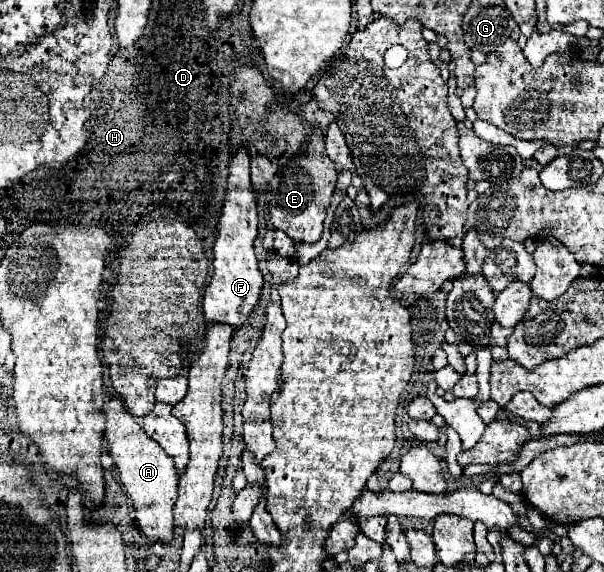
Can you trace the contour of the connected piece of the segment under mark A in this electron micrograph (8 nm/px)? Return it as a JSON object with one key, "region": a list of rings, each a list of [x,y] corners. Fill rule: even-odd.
{"region":[[[111,398],[105,404],[103,414],[107,420],[103,434],[109,446],[109,454],[115,460],[123,486],[133,498],[140,531],[153,540],[169,542],[173,538],[173,506],[177,500],[177,482],[179,482],[173,458],[165,454],[165,450],[145,434],[145,430],[137,424],[137,420],[123,408],[123,402],[119,398]]]}

